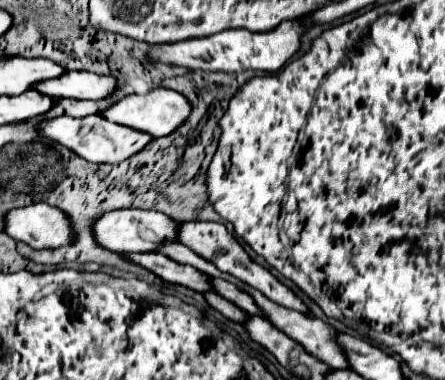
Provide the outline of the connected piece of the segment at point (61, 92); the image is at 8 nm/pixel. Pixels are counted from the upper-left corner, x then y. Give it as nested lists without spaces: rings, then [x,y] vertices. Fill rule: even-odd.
[[[68,72],[64,78],[56,78],[52,82],[40,82],[36,86],[38,92],[48,94],[52,98],[76,98],[76,100],[102,100],[112,96],[118,88],[118,80],[110,74],[94,74],[94,72]]]

